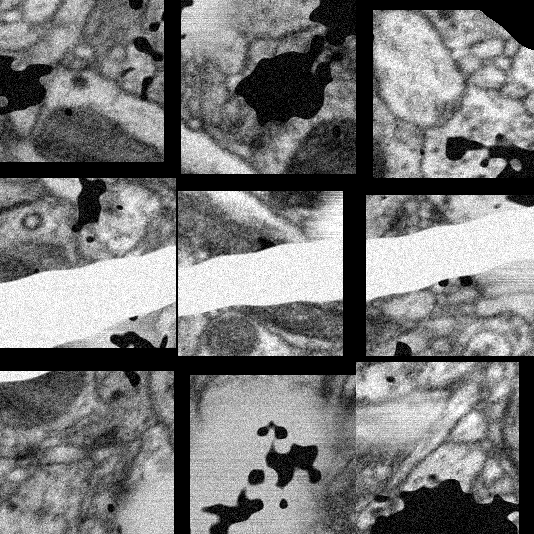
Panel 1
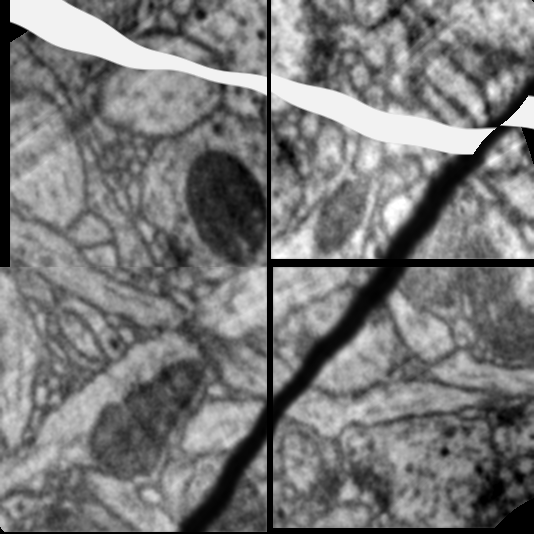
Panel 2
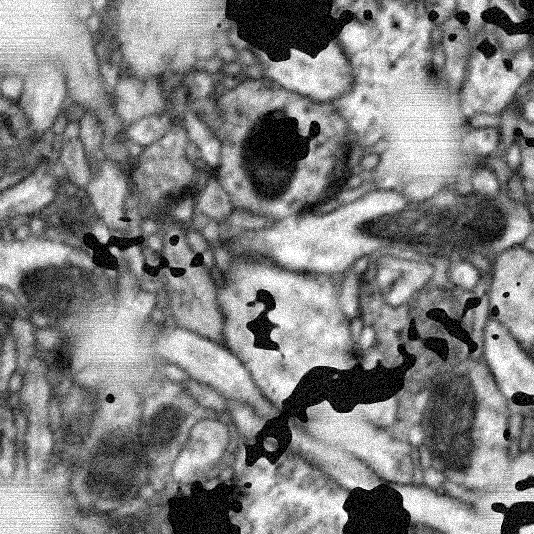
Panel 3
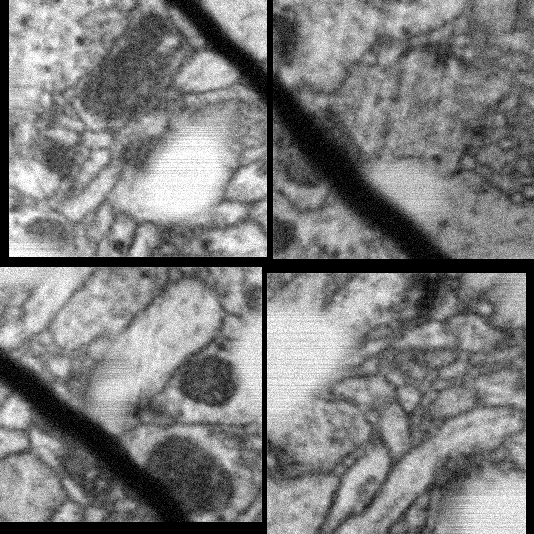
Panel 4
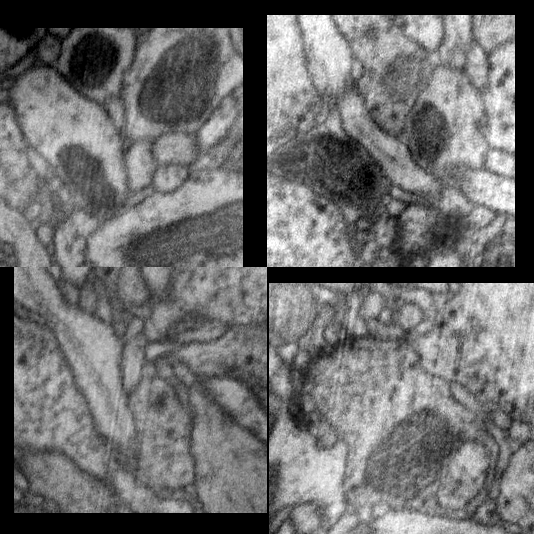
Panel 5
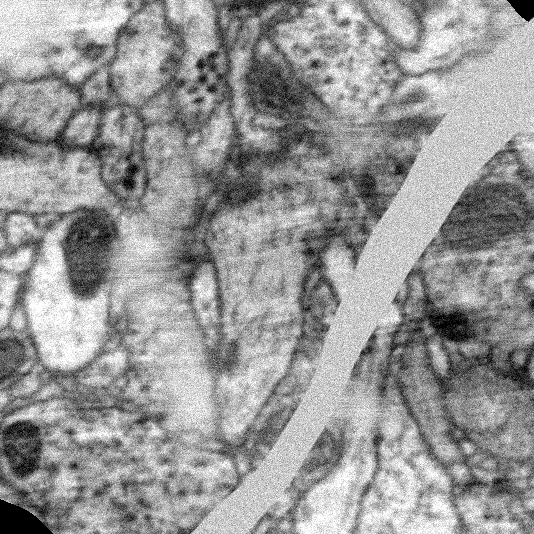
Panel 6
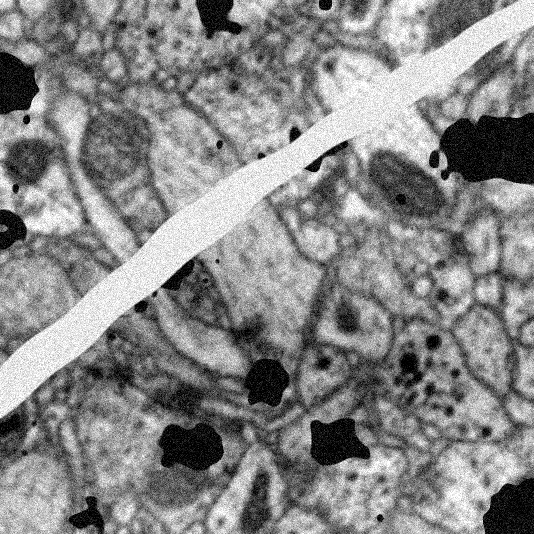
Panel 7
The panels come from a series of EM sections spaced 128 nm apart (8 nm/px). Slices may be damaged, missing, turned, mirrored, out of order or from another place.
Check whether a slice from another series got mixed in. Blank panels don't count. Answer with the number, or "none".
none

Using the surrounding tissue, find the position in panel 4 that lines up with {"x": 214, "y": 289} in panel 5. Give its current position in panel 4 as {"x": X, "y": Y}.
{"x": 465, "y": 481}

